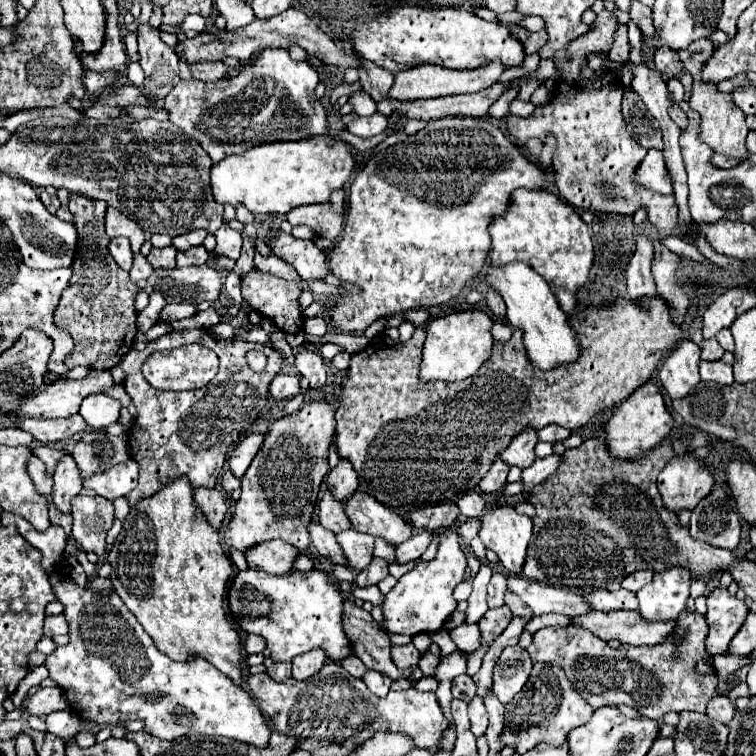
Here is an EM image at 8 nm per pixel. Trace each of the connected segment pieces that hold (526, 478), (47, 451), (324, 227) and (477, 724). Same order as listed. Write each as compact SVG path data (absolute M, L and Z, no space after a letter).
M553 453L549 457L537 459L531 467L523 469L523 475L521 475L521 479L523 479L523 491L533 491L533 487L539 485L539 483L543 483L549 477L549 473L555 473L555 469L557 469L557 465L559 465L561 459L563 459L561 455Z
M39 445L39 447L33 449L33 453L45 463L45 467L47 467L47 475L53 475L55 465L57 465L57 459L63 457L67 451L59 451L59 449L51 449L51 447L47 447L47 445Z
M339 189L331 195L329 203L323 205L307 205L295 207L285 215L285 219L295 225L311 227L319 237L337 239L343 231L343 217L345 217L345 191Z
M475 695L469 701L469 719L471 719L471 731L479 737L487 729L487 711L483 707L483 701L479 695Z

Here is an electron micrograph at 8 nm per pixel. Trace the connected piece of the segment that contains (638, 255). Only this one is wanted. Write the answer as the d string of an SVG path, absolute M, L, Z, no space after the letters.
M639 235L635 239L635 253L627 269L629 297L639 299L639 297L655 293L655 281L651 277L651 263L653 263L653 243L649 241L649 237Z

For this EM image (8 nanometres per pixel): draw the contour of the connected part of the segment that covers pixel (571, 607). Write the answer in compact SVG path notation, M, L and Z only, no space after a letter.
M517 575L507 577L507 591L519 595L521 601L531 607L533 615L543 615L543 613L581 615L591 609L583 601L583 597L569 587L539 585L537 581L529 581Z

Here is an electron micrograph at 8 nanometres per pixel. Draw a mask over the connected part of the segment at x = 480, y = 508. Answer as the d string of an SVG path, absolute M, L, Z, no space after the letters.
M469 491L469 493L465 493L459 501L457 501L457 507L459 507L459 511L465 515L465 517L469 517L469 519L479 519L481 515L483 515L483 511L485 511L485 499L483 499L483 495L481 493L475 493L475 491Z

